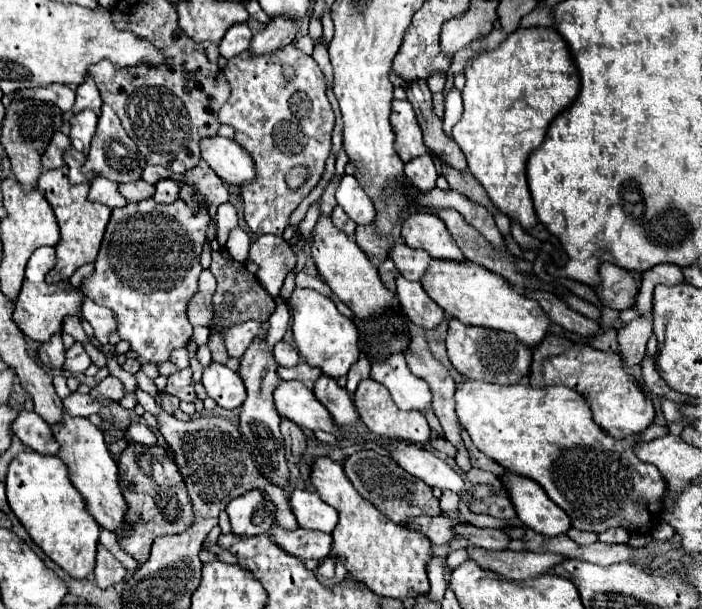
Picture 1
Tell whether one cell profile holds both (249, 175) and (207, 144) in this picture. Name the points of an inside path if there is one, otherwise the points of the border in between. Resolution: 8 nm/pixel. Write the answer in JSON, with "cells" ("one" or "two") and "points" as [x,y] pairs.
{"cells":"one","points":[[237,171]]}

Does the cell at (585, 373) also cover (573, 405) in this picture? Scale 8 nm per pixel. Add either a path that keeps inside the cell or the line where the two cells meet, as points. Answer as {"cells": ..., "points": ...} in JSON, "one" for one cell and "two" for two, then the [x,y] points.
{"cells":"two","points":[[530,384],[538,388],[565,386],[576,391],[589,404],[593,421],[605,433],[617,439]]}

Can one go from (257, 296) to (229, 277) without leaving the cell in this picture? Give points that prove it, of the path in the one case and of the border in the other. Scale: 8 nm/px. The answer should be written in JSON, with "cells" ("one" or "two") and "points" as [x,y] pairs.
{"cells":"one","points":[[247,278]]}

